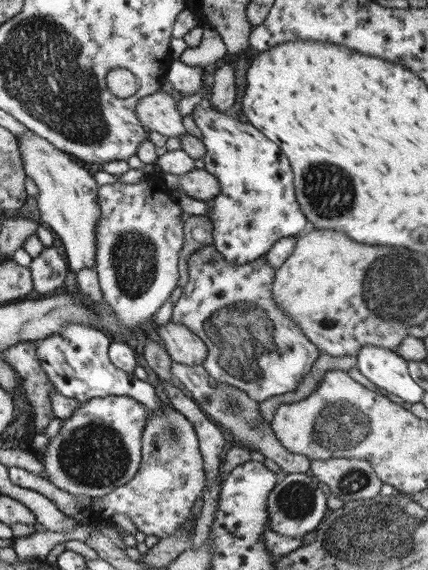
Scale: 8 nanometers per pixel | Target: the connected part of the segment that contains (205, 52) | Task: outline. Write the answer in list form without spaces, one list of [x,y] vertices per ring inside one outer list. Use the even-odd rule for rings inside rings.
[[[212,27],[203,28],[203,36],[199,46],[186,48],[178,61],[186,65],[207,66],[229,53],[221,35]]]

